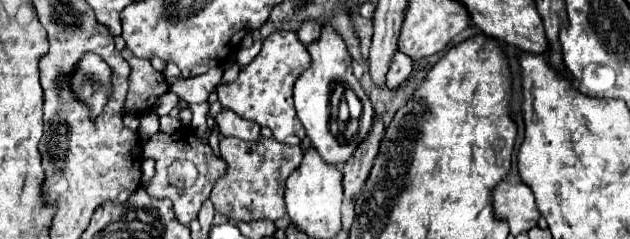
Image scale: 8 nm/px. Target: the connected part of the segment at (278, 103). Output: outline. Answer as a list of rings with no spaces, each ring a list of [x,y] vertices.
[[[275,32],[265,42],[257,58],[241,70],[239,78],[229,86],[217,86],[219,102],[223,108],[231,108],[241,118],[253,120],[259,126],[267,126],[273,136],[283,144],[303,144],[305,132],[299,124],[293,106],[293,84],[307,70],[309,52],[297,40],[295,32]]]

